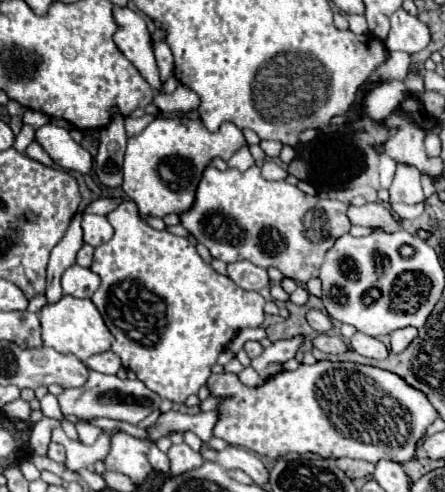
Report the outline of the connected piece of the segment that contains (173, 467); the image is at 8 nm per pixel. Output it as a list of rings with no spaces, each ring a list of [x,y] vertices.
[[[186,443],[180,445],[172,445],[168,449],[168,459],[170,459],[170,473],[172,475],[180,475],[186,473],[188,469],[196,469],[204,463],[204,459],[200,457],[198,451],[190,449]]]

